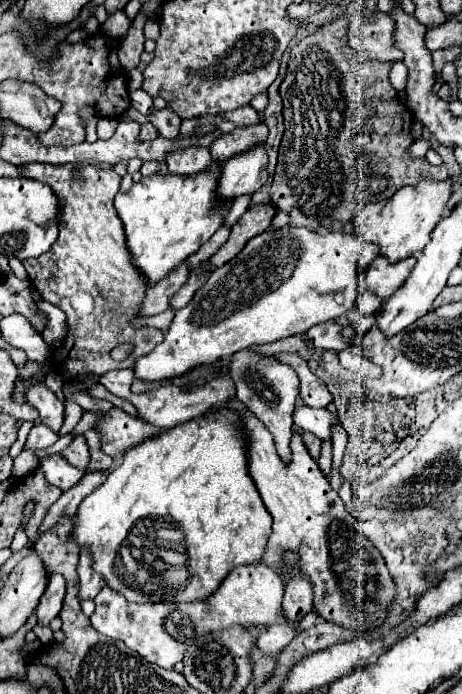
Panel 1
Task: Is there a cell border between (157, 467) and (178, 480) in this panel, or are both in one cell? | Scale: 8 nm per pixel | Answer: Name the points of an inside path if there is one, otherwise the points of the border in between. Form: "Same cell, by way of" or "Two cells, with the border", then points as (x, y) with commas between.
Same cell, by way of (166, 496)

